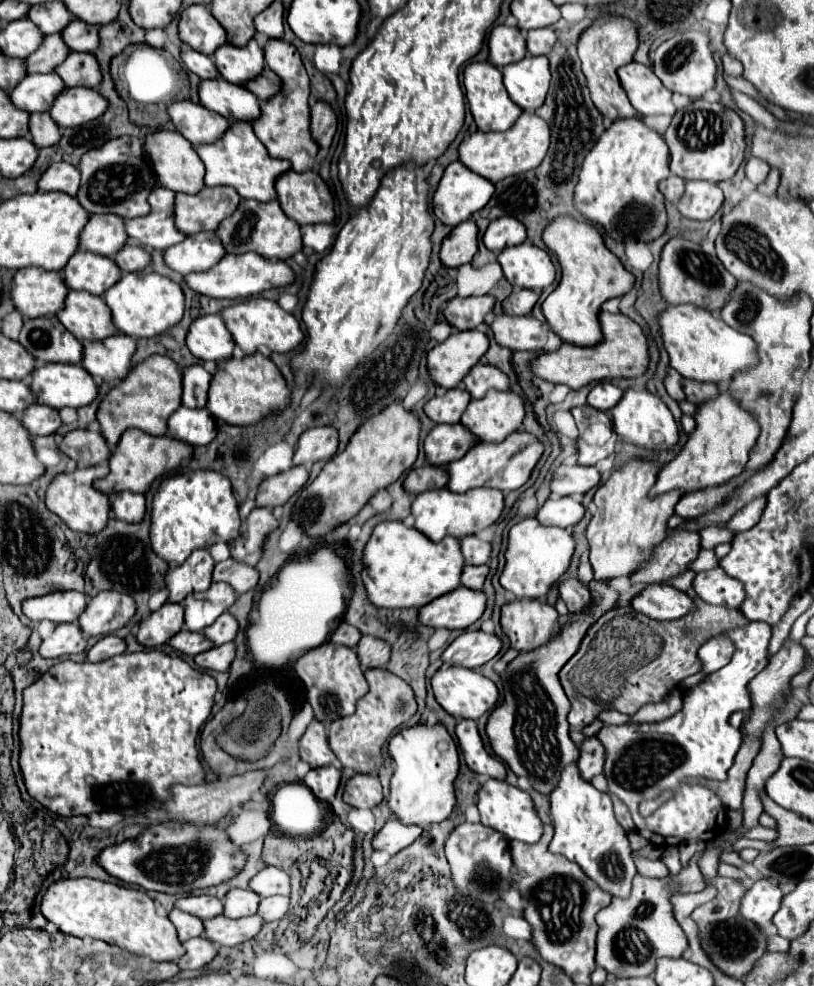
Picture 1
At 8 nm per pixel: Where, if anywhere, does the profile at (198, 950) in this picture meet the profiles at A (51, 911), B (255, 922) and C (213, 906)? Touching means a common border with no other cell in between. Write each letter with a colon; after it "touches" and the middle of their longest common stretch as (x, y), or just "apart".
A: touches (183, 953)
B: touches (208, 939)
C: apart

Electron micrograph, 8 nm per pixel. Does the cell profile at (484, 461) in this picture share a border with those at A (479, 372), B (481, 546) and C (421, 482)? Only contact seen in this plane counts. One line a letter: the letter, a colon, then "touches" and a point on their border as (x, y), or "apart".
A: apart
B: apart
C: touches (447, 475)

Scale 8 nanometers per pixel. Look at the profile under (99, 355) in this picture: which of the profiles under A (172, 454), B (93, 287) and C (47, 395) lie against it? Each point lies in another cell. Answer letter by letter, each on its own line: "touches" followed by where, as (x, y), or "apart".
A: apart
B: apart
C: touches (85, 369)

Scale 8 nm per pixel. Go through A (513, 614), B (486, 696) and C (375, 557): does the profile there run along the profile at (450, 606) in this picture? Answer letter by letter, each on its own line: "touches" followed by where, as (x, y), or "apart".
A: apart
B: apart
C: touches (440, 596)

